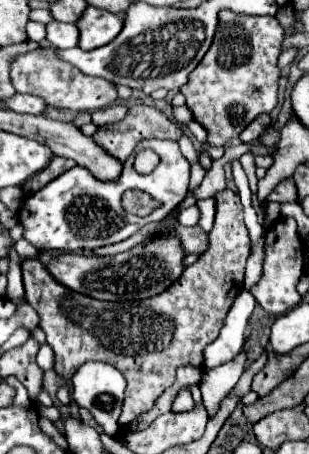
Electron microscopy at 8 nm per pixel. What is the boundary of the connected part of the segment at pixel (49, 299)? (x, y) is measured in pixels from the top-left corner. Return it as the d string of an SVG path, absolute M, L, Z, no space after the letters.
M225 189L215 195L215 201L217 201L217 215L215 215L215 225L209 233L207 251L193 265L189 265L169 289L147 299L123 301L123 303L89 299L85 295L65 291L65 287L61 287L59 283L53 283L53 279L49 279L49 273L45 271L45 265L41 261L37 259L21 261L27 303L33 305L33 309L37 311L39 327L45 331L47 345L55 353L55 367L53 367L55 373L63 381L69 381L83 363L103 361L117 367L127 379L127 395L123 401L123 413L119 417L119 425L127 425L137 415L149 411L153 403L157 401L157 397L173 383L177 367L193 365L193 367L203 369L205 347L213 343L213 339L217 339L225 311L229 311L233 299L243 291L243 273L245 273L245 261L251 251L251 239L243 223L239 195L231 189Z

